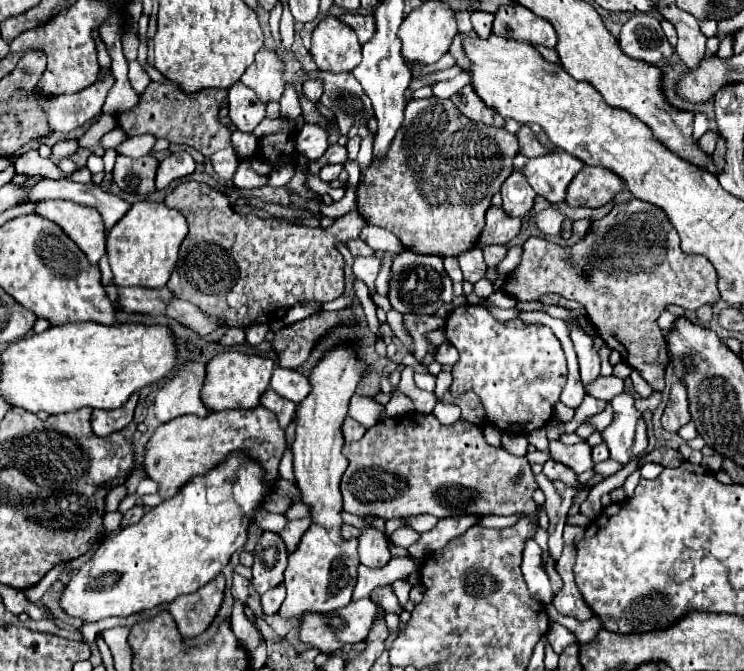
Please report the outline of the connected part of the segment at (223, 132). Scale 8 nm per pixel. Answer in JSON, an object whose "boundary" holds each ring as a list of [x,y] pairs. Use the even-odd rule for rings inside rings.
{"boundary":[[[152,81],[146,87],[146,91],[140,93],[138,105],[130,111],[116,113],[116,121],[128,137],[150,133],[156,139],[164,137],[170,143],[182,143],[194,147],[206,159],[210,159],[218,177],[230,181],[240,165],[240,157],[236,157],[234,153],[230,131],[218,121],[218,111],[226,105],[228,105],[228,93],[222,89],[204,89],[194,95],[186,95],[182,91],[176,91],[176,85],[172,85],[170,81],[164,83]]]}

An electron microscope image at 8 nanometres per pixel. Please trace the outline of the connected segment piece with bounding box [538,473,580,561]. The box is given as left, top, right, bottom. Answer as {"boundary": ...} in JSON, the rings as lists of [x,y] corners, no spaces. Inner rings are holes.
{"boundary":[[[538,473],[538,489],[546,495],[544,509],[548,513],[550,525],[548,525],[548,549],[554,561],[560,559],[562,555],[562,529],[566,525],[566,515],[568,509],[572,507],[574,497],[580,493],[580,489],[568,489],[568,485],[560,481],[550,481],[544,473]]]}

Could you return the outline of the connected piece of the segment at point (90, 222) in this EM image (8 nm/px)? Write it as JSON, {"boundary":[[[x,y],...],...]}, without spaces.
{"boundary":[[[40,201],[36,213],[54,221],[64,233],[88,255],[90,263],[98,263],[106,251],[104,221],[94,207],[72,201]]]}

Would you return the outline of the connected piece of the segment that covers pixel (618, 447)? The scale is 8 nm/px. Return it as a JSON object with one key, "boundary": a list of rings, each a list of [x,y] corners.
{"boundary":[[[620,393],[614,397],[612,407],[614,419],[600,435],[610,451],[610,457],[626,465],[634,455],[648,447],[646,421],[642,413],[636,411],[634,397],[630,393]]]}

